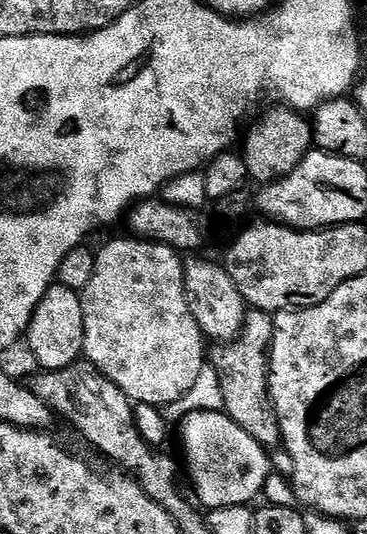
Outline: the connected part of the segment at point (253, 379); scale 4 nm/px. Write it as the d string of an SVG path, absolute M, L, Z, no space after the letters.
M249 310L244 317L244 327L240 330L240 338L231 343L213 346L210 351L210 366L218 373L218 382L222 385L223 412L229 415L254 441L258 441L265 449L276 449L281 446L280 426L276 416L276 407L272 403L272 392L268 390L268 354L272 348L274 337L274 318L269 312Z

